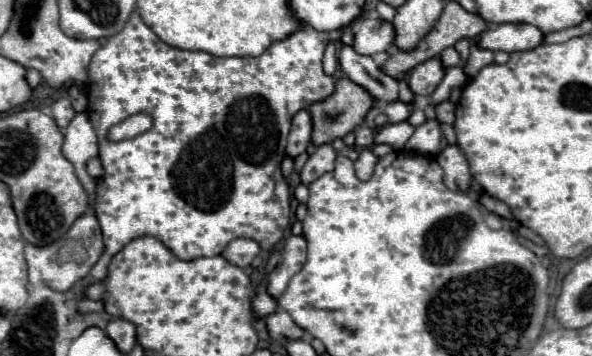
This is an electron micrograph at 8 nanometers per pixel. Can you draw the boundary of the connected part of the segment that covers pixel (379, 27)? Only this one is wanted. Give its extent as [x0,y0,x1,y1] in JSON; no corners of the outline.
[353,19,393,55]

